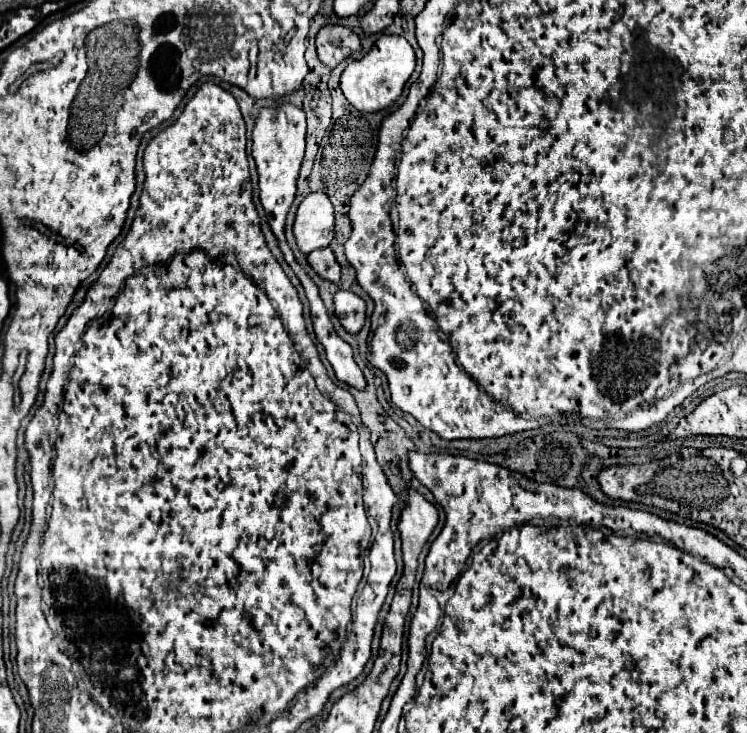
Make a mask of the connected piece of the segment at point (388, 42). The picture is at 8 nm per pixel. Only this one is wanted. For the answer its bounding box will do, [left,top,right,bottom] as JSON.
[341,35,417,113]

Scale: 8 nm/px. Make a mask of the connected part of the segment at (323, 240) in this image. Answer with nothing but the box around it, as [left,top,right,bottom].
[293,191,335,255]

